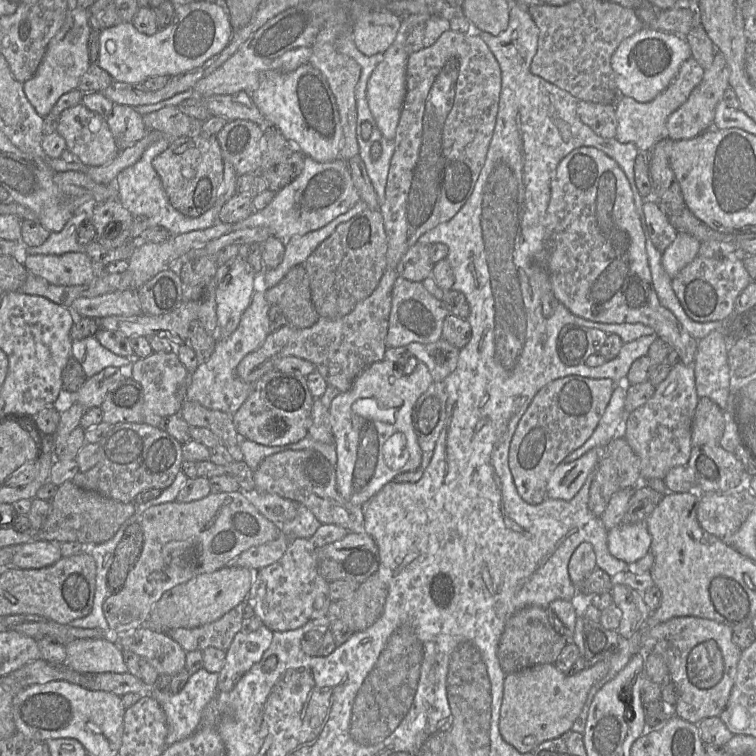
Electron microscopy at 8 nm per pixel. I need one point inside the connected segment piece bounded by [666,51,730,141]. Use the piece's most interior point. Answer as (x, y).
(696, 115)

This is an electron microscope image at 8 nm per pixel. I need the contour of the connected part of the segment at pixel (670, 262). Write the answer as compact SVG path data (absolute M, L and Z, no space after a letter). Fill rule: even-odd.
M677 233L675 240L662 254L662 266L671 279L698 256L700 244L687 233Z

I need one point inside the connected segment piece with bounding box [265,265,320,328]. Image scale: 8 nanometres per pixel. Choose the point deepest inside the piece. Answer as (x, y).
(292, 294)

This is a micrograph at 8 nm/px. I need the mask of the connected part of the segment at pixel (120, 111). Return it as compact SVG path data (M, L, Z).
M114 104L106 120L120 152L135 145L146 134L143 116L132 106Z

